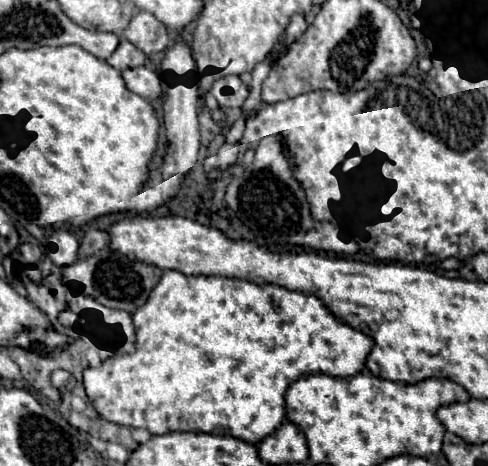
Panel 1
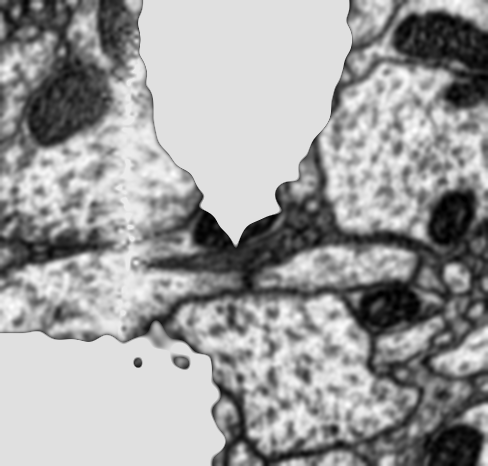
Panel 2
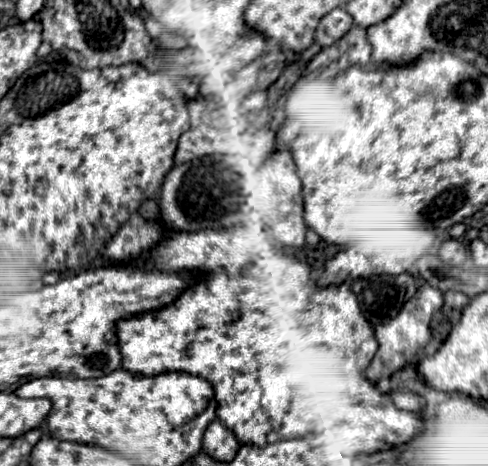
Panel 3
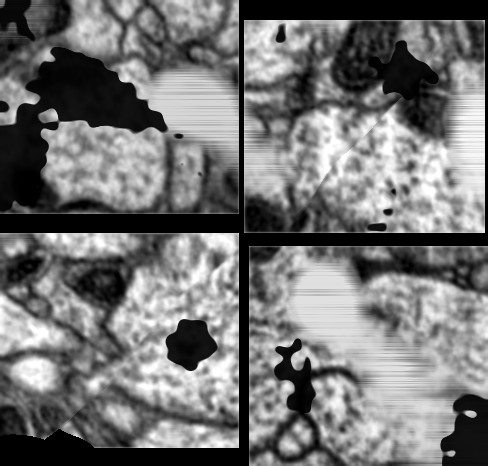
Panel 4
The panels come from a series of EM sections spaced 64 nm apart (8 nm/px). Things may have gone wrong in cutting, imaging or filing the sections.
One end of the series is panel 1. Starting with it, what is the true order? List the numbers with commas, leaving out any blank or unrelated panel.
1, 2, 3, 4

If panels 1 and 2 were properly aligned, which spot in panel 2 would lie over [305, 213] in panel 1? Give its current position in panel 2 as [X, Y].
[199, 225]

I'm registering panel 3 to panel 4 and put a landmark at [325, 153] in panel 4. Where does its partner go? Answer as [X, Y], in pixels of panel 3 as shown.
[136, 110]

